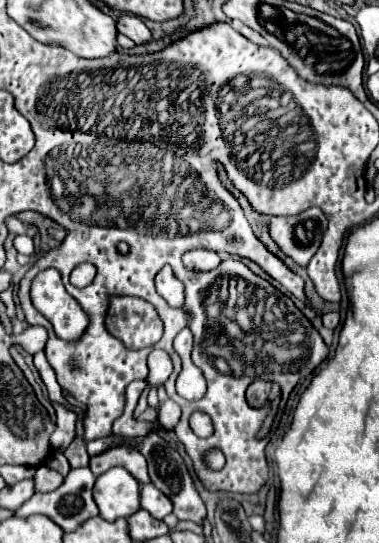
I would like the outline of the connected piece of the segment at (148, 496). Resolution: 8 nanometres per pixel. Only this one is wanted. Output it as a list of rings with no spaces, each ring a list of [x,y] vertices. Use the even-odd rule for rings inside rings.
[[[153,483],[143,485],[143,489],[141,489],[141,507],[145,511],[149,511],[155,519],[163,519],[165,515],[169,515],[173,511],[171,499],[165,493],[161,493]]]

